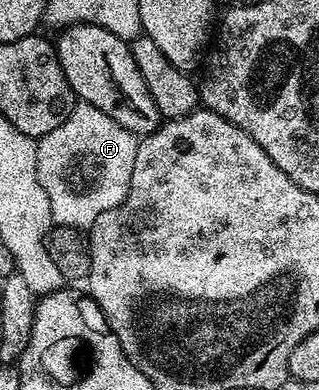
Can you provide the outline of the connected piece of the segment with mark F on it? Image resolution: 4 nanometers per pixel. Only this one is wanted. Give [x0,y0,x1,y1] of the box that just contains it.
[36,100,137,229]

